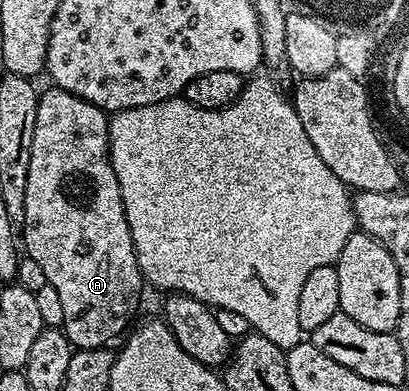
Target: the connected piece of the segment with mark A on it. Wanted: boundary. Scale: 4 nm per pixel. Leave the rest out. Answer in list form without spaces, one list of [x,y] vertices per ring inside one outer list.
[[[55,86],[49,87],[49,92],[39,93],[38,114],[34,122],[34,143],[30,145],[30,170],[26,173],[26,206],[23,218],[20,221],[22,246],[25,255],[33,258],[34,262],[45,271],[47,284],[58,291],[58,298],[62,305],[62,330],[67,334],[68,341],[75,349],[94,349],[105,347],[112,338],[116,337],[128,324],[137,306],[144,279],[138,266],[136,251],[133,246],[133,238],[130,234],[129,222],[124,209],[122,190],[118,186],[118,174],[114,172],[112,160],[108,156],[108,121],[109,113],[103,108],[94,106],[81,96],[67,92]]]

